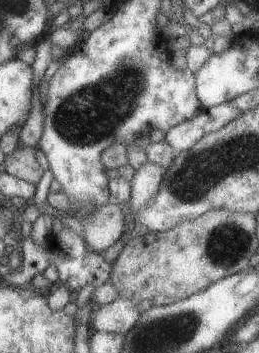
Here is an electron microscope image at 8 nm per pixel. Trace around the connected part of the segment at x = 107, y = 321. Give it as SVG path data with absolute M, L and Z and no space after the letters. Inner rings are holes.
M116 298L98 307L90 324L93 331L125 334L138 321L140 311L126 298Z

